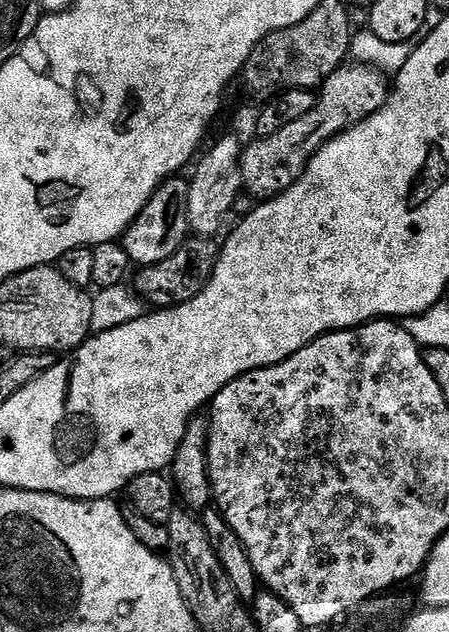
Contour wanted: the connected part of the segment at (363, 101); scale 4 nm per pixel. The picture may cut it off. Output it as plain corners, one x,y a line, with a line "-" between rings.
344,64
338,70
333,71
318,88
313,108
309,108
309,112
305,112
305,116
293,120
293,124
285,124
285,128
281,128
281,132
273,132
273,136
256,137
255,143
244,149
243,156
239,159
239,167
243,173
243,185
246,193
256,194
256,199
266,200
276,198
280,192
289,189
302,176
309,160
323,147
328,138
337,137
343,130
356,126
361,120
365,120
373,112
381,109
387,103
388,93
388,79
386,82
371,66

